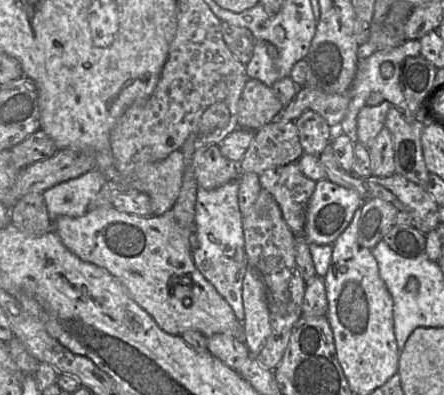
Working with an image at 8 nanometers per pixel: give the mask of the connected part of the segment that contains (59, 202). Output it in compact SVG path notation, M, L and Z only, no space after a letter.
M93 169L44 191L43 197L52 225L61 216L84 215L107 179L106 173Z

